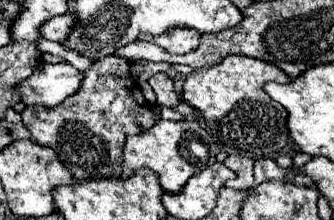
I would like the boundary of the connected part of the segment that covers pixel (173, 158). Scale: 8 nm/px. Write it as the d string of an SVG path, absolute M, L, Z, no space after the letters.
M159 119L143 135L135 135L135 137L127 139L121 177L129 179L131 175L135 175L137 169L149 167L153 173L159 175L159 183L161 183L163 191L169 195L175 195L175 193L181 193L185 183L197 171L213 165L217 153L219 153L219 147L211 139L211 135L199 125L199 121L193 121L193 119L183 119L183 121Z

